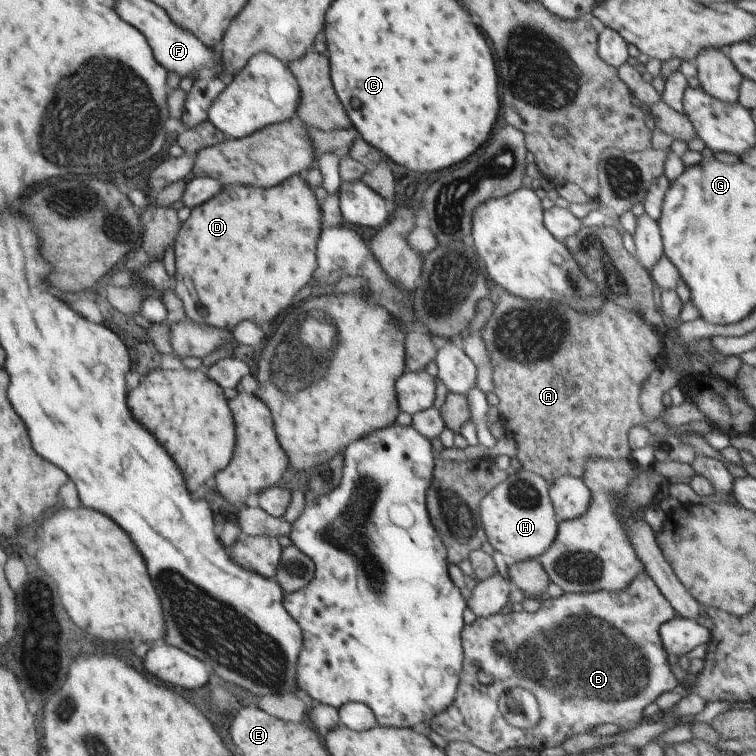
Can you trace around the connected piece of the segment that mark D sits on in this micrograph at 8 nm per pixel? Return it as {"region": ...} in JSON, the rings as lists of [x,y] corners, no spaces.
{"region":[[[298,174],[266,190],[223,185],[220,194],[191,209],[188,219],[179,226],[174,243],[174,288],[176,296],[184,304],[187,318],[199,325],[211,325],[227,330],[231,330],[242,320],[250,320],[258,326],[272,322],[312,280],[312,272],[316,270],[316,240],[320,234],[320,213],[321,207],[313,189]]]}

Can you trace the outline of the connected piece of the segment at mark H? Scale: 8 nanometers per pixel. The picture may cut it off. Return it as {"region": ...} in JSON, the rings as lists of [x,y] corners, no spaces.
{"region":[[[518,469],[510,472],[506,480],[497,483],[480,501],[480,518],[487,540],[494,550],[502,552],[507,561],[516,563],[538,559],[554,542],[558,522],[549,487],[547,480],[538,473]]]}

